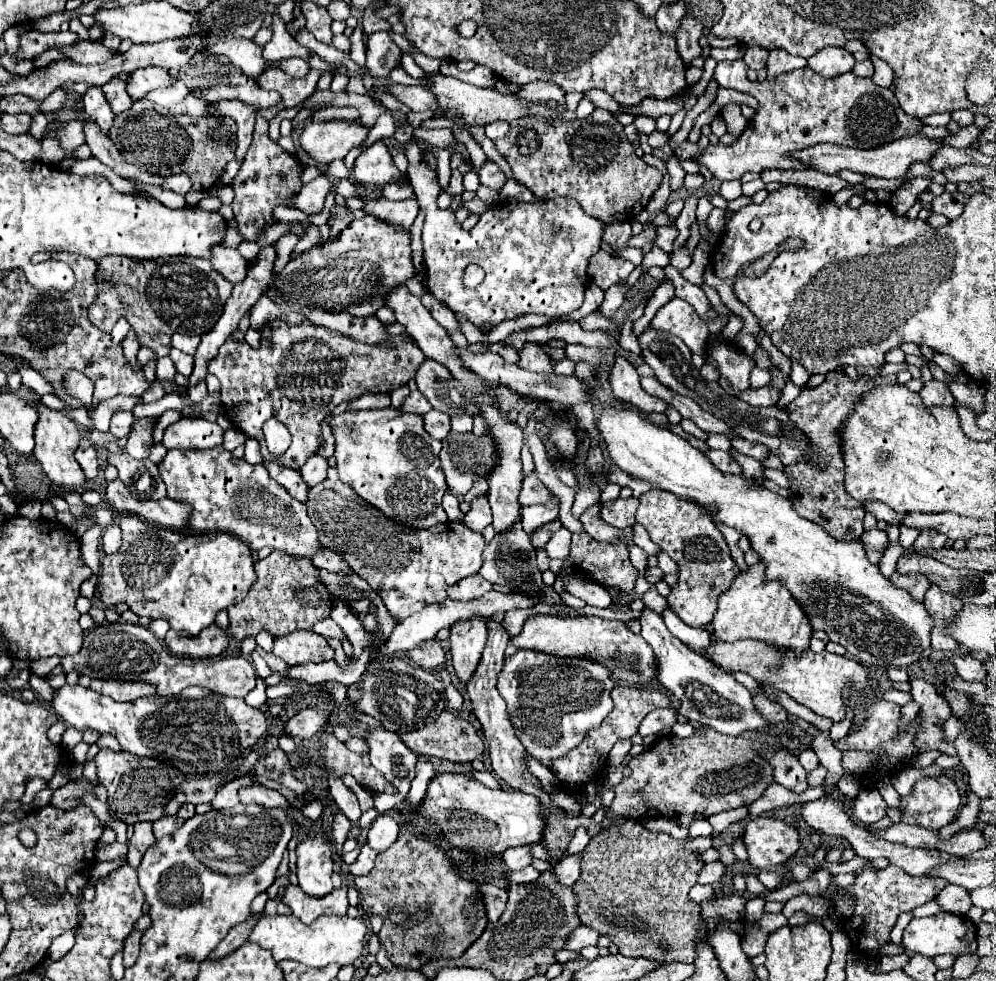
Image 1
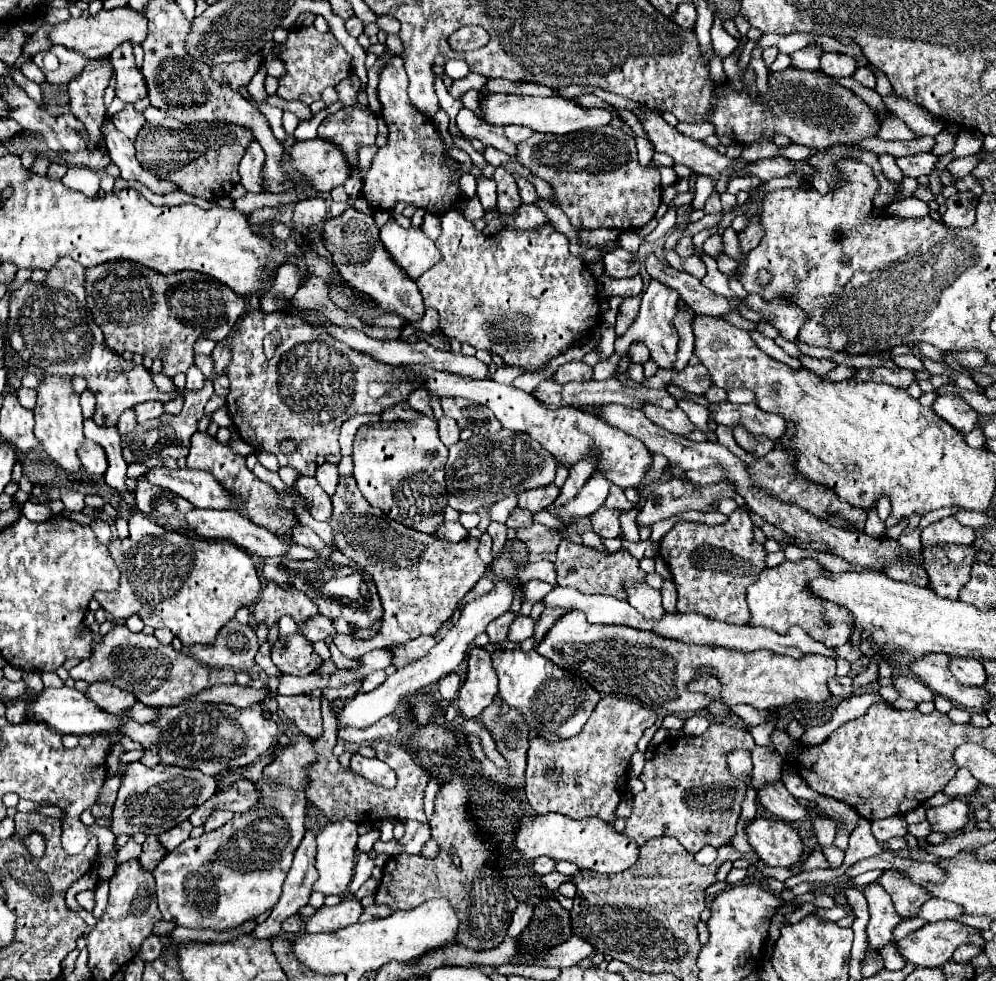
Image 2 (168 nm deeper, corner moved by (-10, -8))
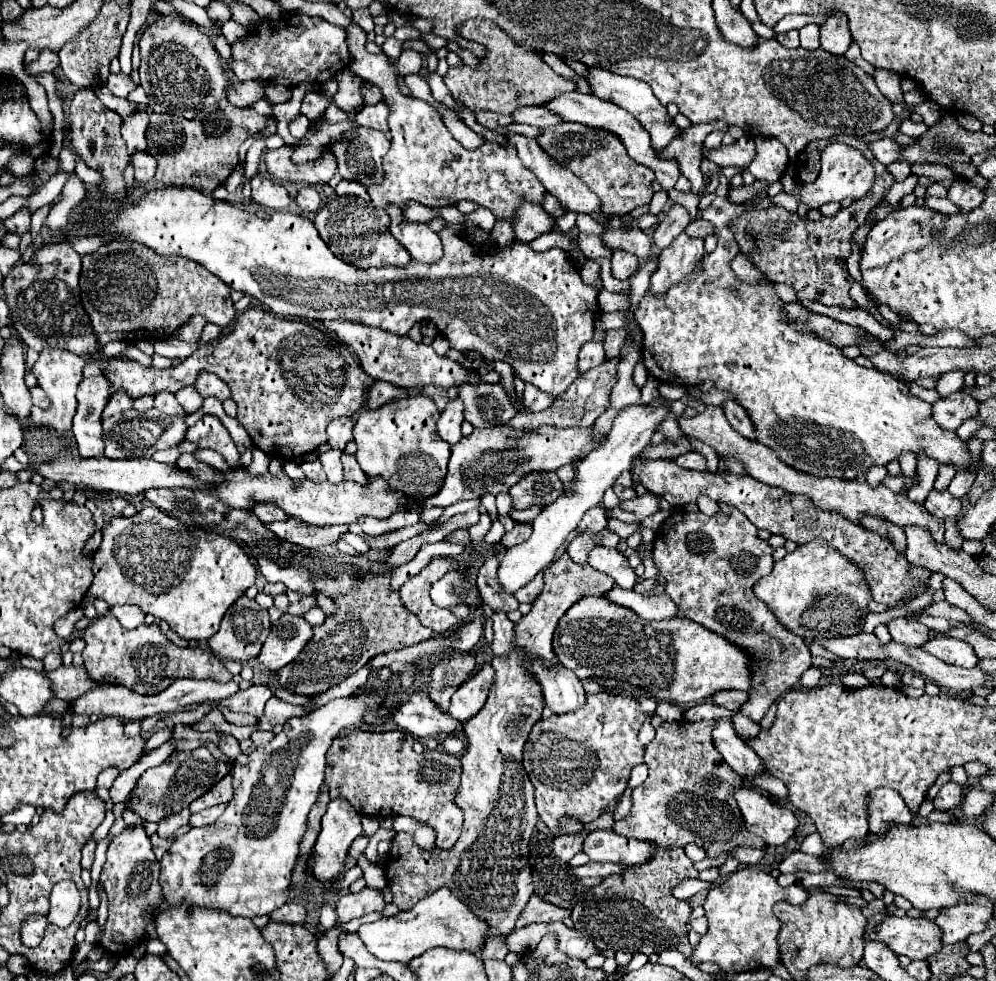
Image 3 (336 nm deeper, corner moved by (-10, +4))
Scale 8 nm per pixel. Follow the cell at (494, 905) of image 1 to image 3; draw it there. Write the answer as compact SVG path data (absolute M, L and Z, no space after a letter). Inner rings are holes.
M532 895L524 907L524 911L518 915L516 927L524 927L528 923L554 923L554 921L562 921L564 917L568 917L570 911L556 907L552 903L546 903L542 897Z

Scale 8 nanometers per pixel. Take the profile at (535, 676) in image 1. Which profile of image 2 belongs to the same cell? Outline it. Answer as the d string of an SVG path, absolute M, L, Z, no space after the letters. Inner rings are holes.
M500 649L492 653L492 667L500 679L500 697L510 705L524 713L530 729L536 729L544 739L568 739L574 737L586 725L592 715L596 703L600 701L600 693L594 691L586 681L570 675L560 669L534 649Z

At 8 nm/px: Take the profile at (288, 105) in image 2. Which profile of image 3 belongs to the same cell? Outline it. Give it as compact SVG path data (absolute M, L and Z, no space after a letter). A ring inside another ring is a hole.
M312 91L312 93L308 93L306 97L304 97L304 103L302 103L302 113L308 117L308 119L316 119L316 117L320 117L322 113L324 113L324 109L328 107L330 103L328 103L328 99L322 95L322 93L318 93L318 91Z

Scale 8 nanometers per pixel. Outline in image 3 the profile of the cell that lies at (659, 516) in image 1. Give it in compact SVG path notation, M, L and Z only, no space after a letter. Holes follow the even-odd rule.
M730 507L728 515L718 511L712 517L702 511L672 513L654 539L654 561L666 579L664 591L678 603L682 617L690 617L754 657L754 689L740 709L754 723L760 723L770 705L782 693L788 693L812 665L802 639L784 629L752 593L752 585L772 571L772 553L770 543L758 537L758 527L736 507Z

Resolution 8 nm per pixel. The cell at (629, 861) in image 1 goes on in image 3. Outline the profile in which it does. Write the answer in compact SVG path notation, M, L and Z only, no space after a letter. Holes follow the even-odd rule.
M652 841L652 845L654 845L654 853L648 861L644 861L642 865L636 865L636 867L628 867L620 875L608 875L602 879L600 885L590 887L590 891L582 893L582 901L576 903L572 909L572 921L574 921L574 927L578 931L584 931L584 935L588 935L592 939L592 943L602 951L622 949L626 953L652 955L652 953L660 953L666 949L676 949L686 959L690 959L692 947L690 947L688 929L686 929L686 923L692 913L690 899L676 899L672 895L672 891L680 881L684 881L688 877L698 877L698 869L686 857L684 847L664 847L654 841Z

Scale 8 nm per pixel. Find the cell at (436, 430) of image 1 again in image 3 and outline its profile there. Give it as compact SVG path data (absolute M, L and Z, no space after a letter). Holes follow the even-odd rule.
M454 399L454 401L450 401L446 405L446 409L442 411L442 415L438 419L438 433L450 445L452 443L458 443L462 439L462 433L460 433L460 425L464 421L462 411L464 411L462 409L462 403L458 399Z

